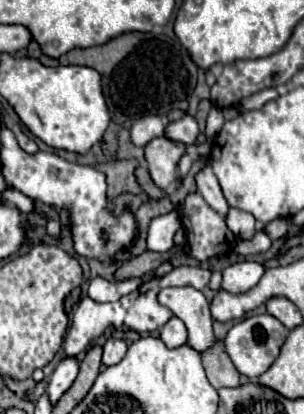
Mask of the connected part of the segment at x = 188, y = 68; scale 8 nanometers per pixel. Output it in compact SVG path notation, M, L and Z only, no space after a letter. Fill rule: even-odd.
M128 32L110 40L106 46L70 50L64 62L90 66L100 72L110 118L120 126L128 126L144 114L168 116L172 110L186 112L198 74L196 64L180 42L156 32Z

